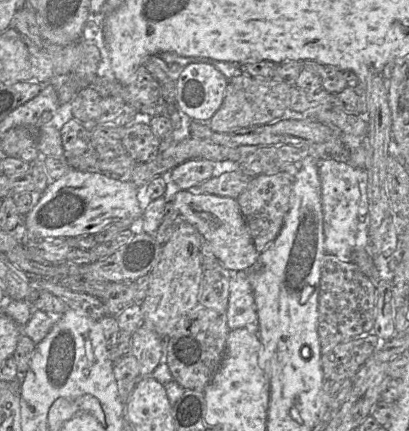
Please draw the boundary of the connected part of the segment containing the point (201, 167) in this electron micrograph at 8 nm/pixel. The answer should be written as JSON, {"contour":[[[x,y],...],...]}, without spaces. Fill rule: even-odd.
{"contour":[[[206,159],[187,160],[169,172],[168,180],[173,188],[188,190],[214,175],[215,162]]]}

